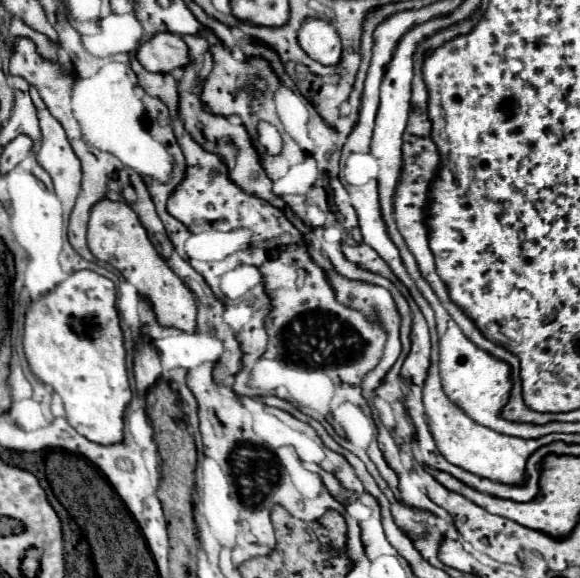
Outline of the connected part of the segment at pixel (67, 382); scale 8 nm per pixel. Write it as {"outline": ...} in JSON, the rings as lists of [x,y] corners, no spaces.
{"outline":[[[75,271],[61,285],[43,295],[41,301],[33,301],[25,313],[23,351],[35,377],[39,377],[43,383],[49,383],[63,399],[67,421],[75,431],[101,445],[123,439],[123,411],[131,401],[131,389],[127,381],[125,347],[119,315],[115,309],[113,281],[95,271]]]}

